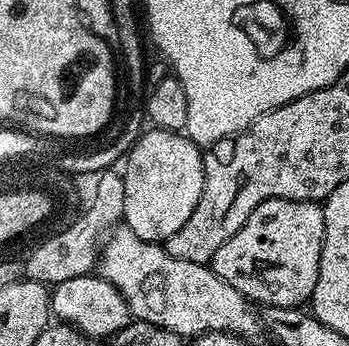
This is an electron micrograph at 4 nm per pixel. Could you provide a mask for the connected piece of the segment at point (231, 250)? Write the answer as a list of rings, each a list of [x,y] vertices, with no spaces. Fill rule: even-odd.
[[[267,199],[246,217],[246,225],[214,253],[210,264],[226,285],[234,285],[253,304],[298,307],[307,304],[318,281],[324,240],[324,209],[307,199]]]

